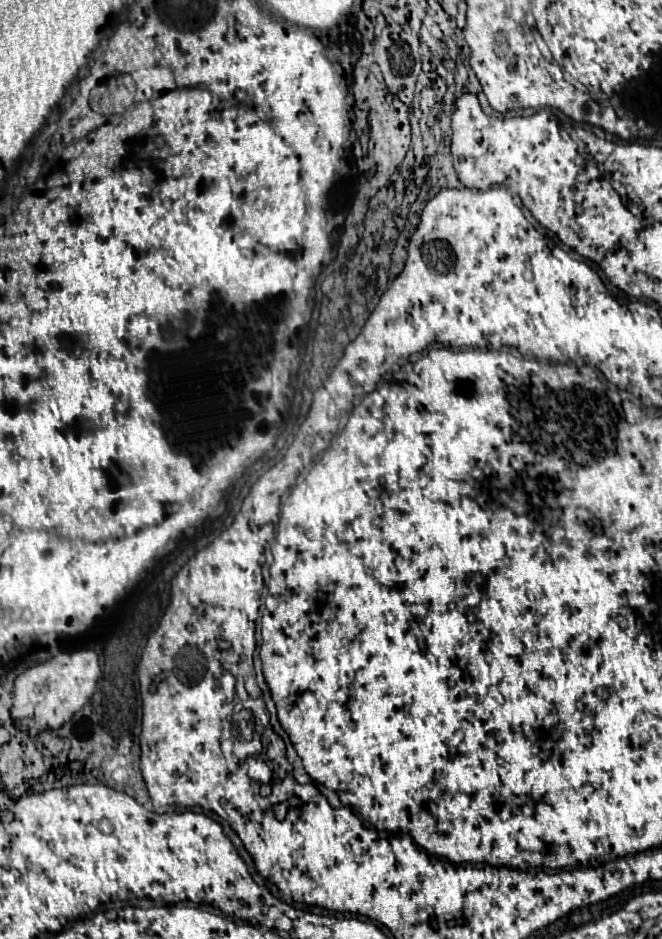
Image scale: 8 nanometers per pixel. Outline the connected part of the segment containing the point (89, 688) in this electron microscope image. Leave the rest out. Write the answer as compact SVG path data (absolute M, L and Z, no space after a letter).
M92 649L58 653L40 665L28 667L14 679L14 703L10 713L12 717L30 717L42 731L60 729L94 695L96 683L101 677L99 658Z

